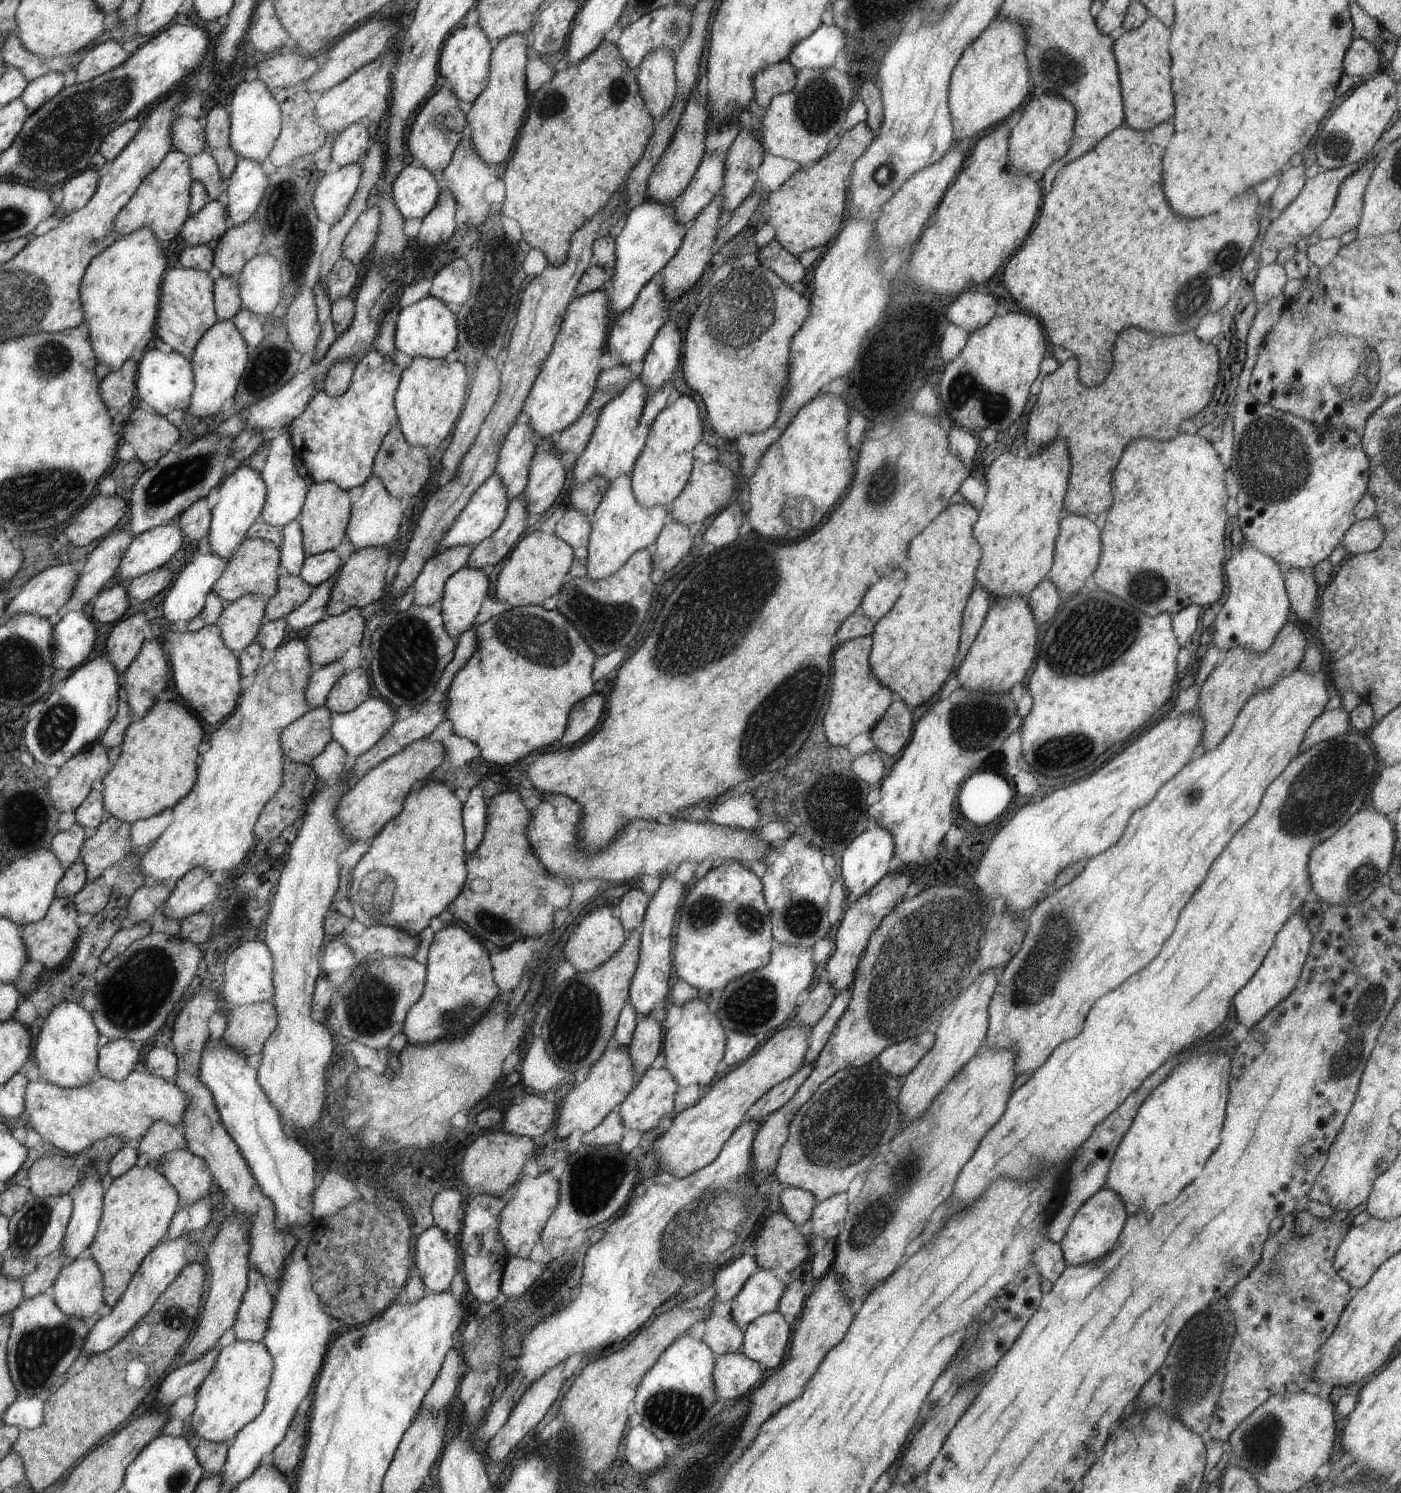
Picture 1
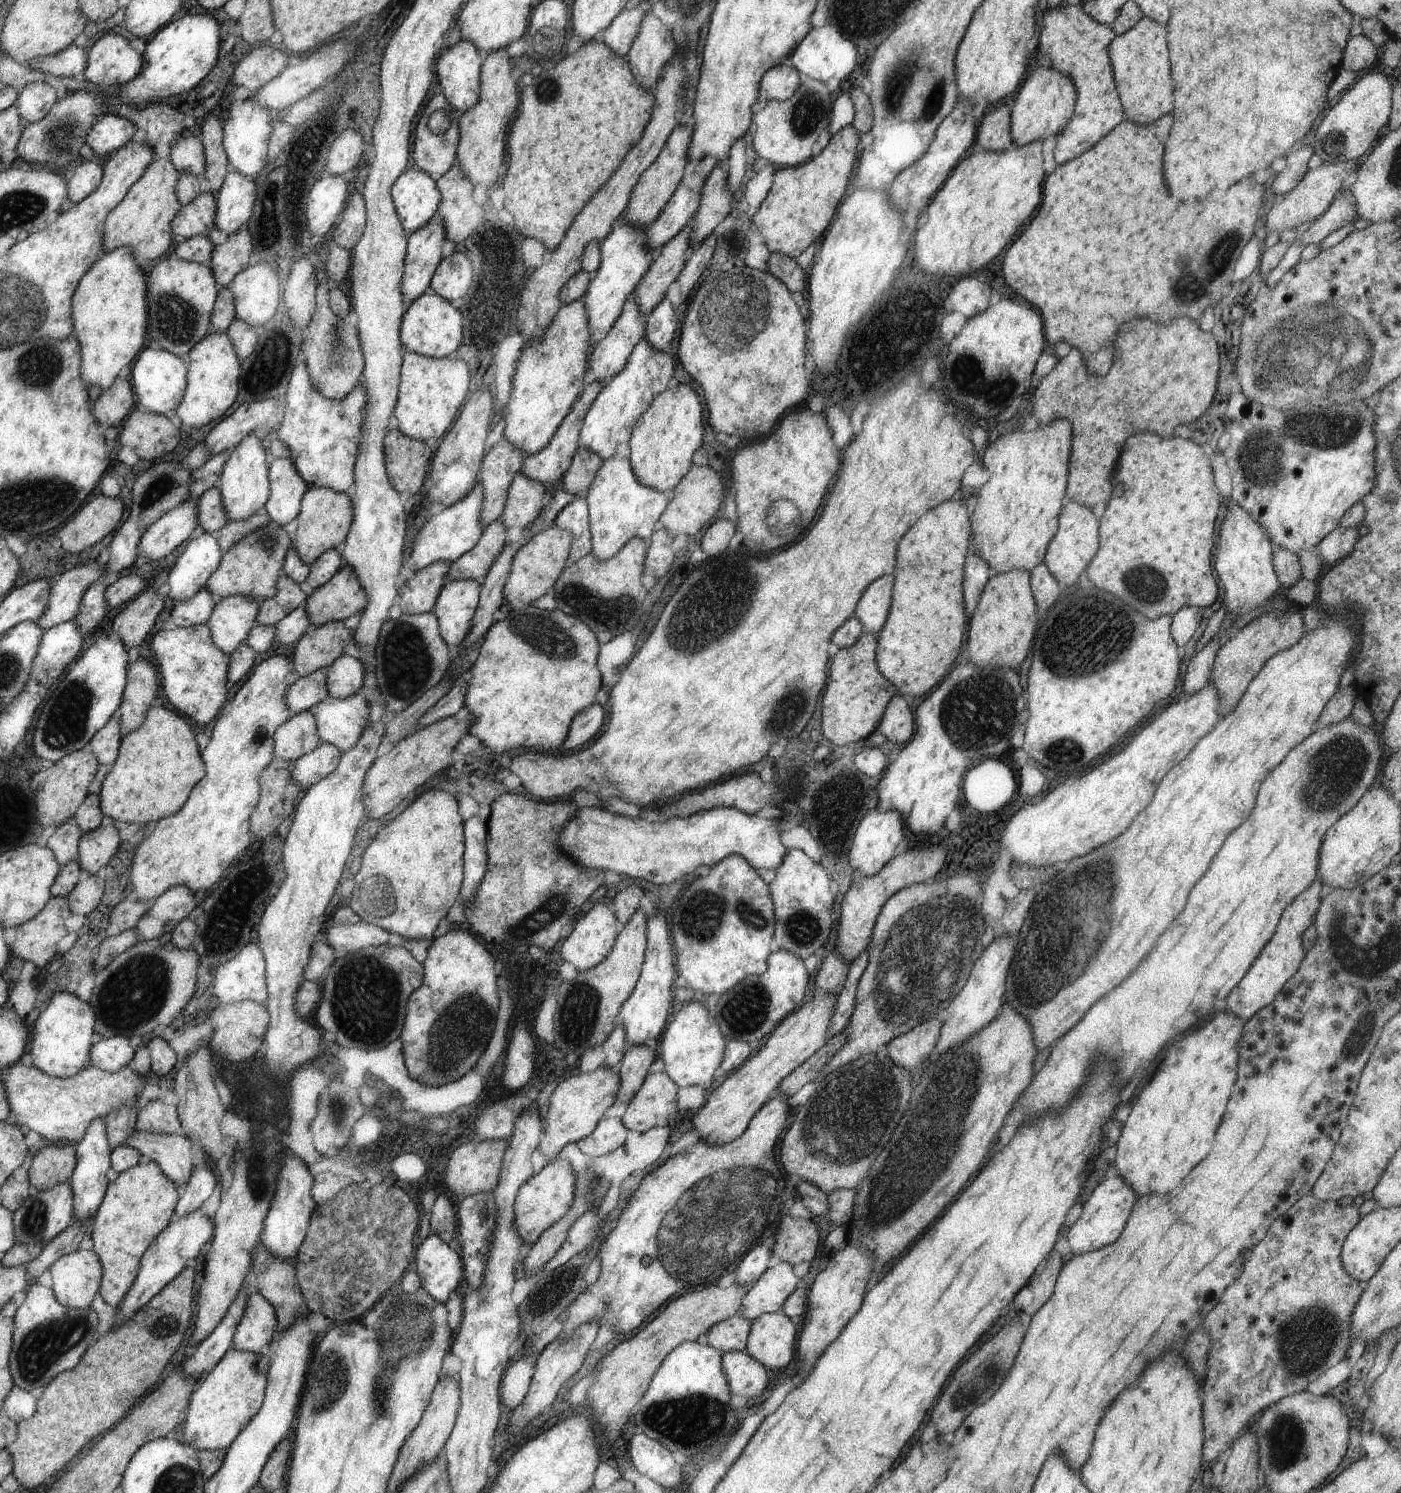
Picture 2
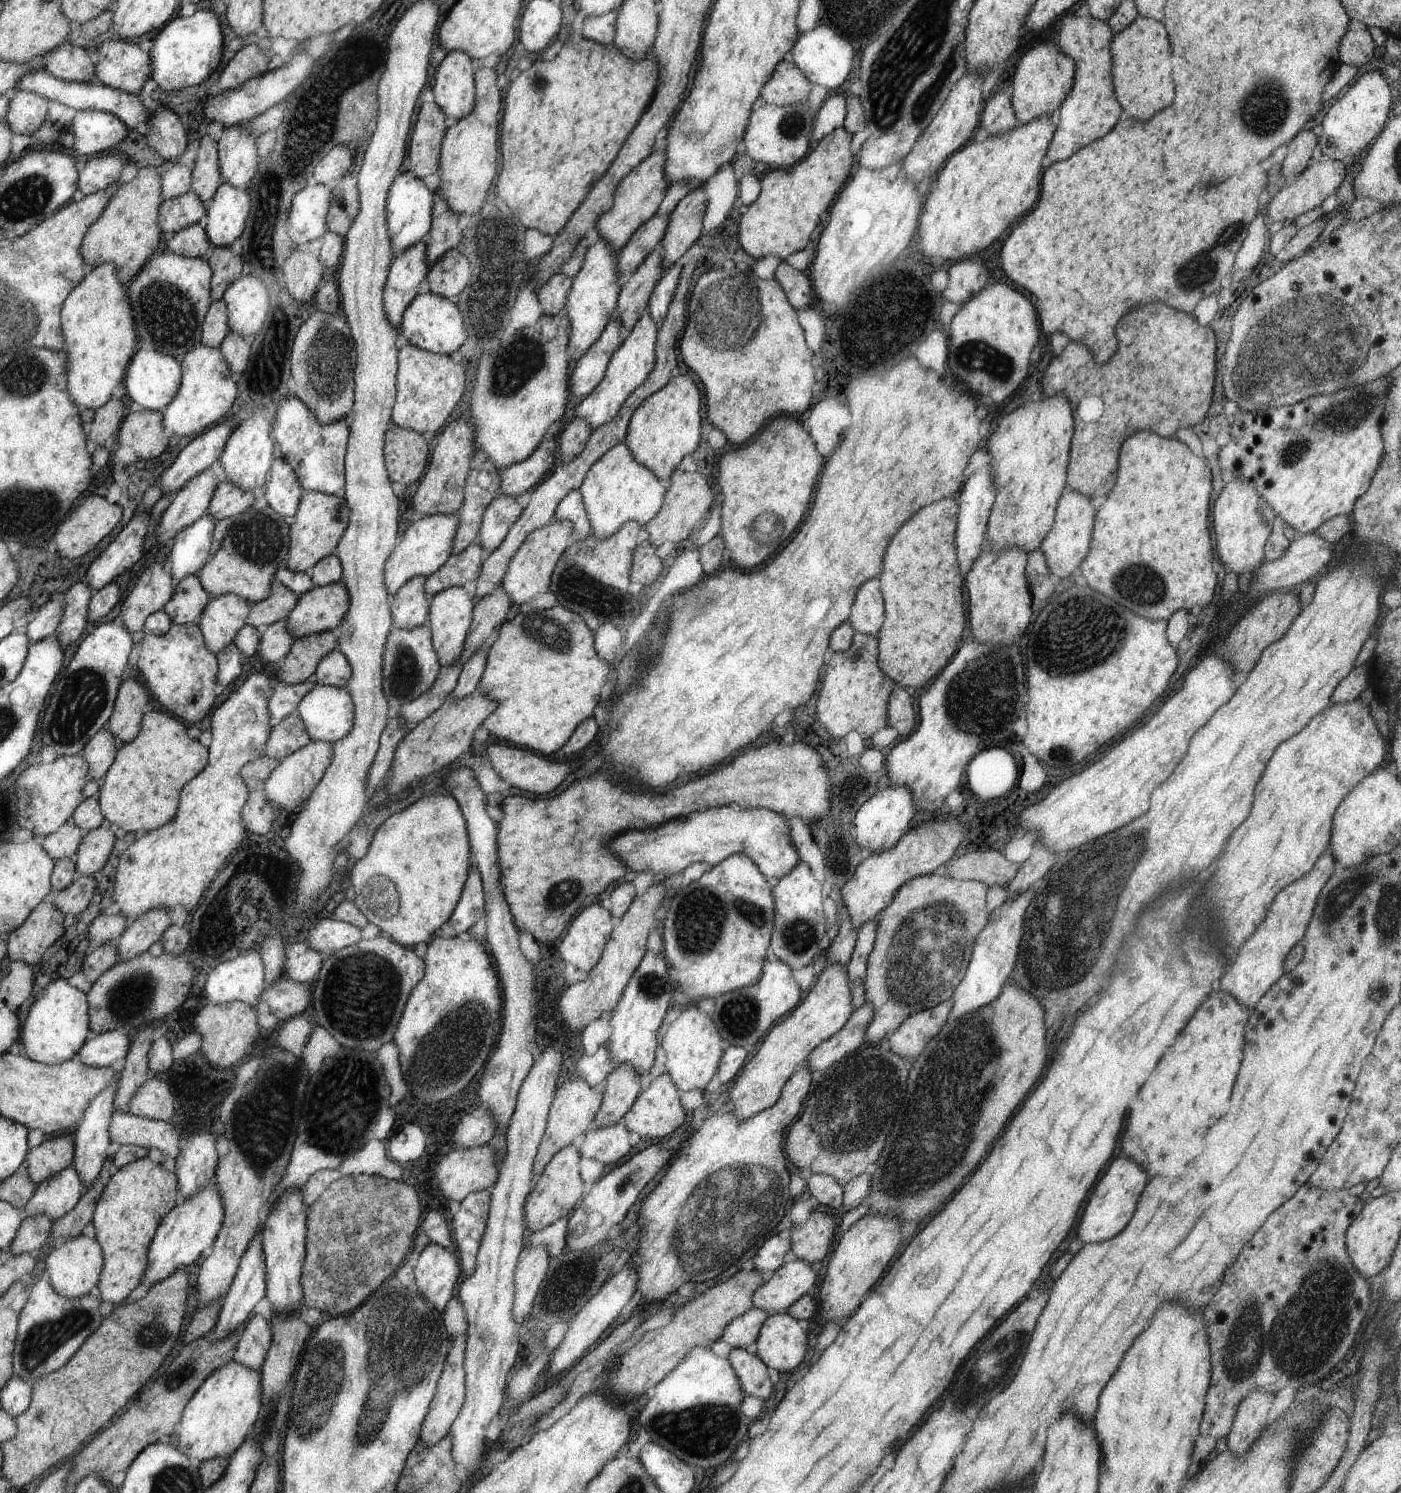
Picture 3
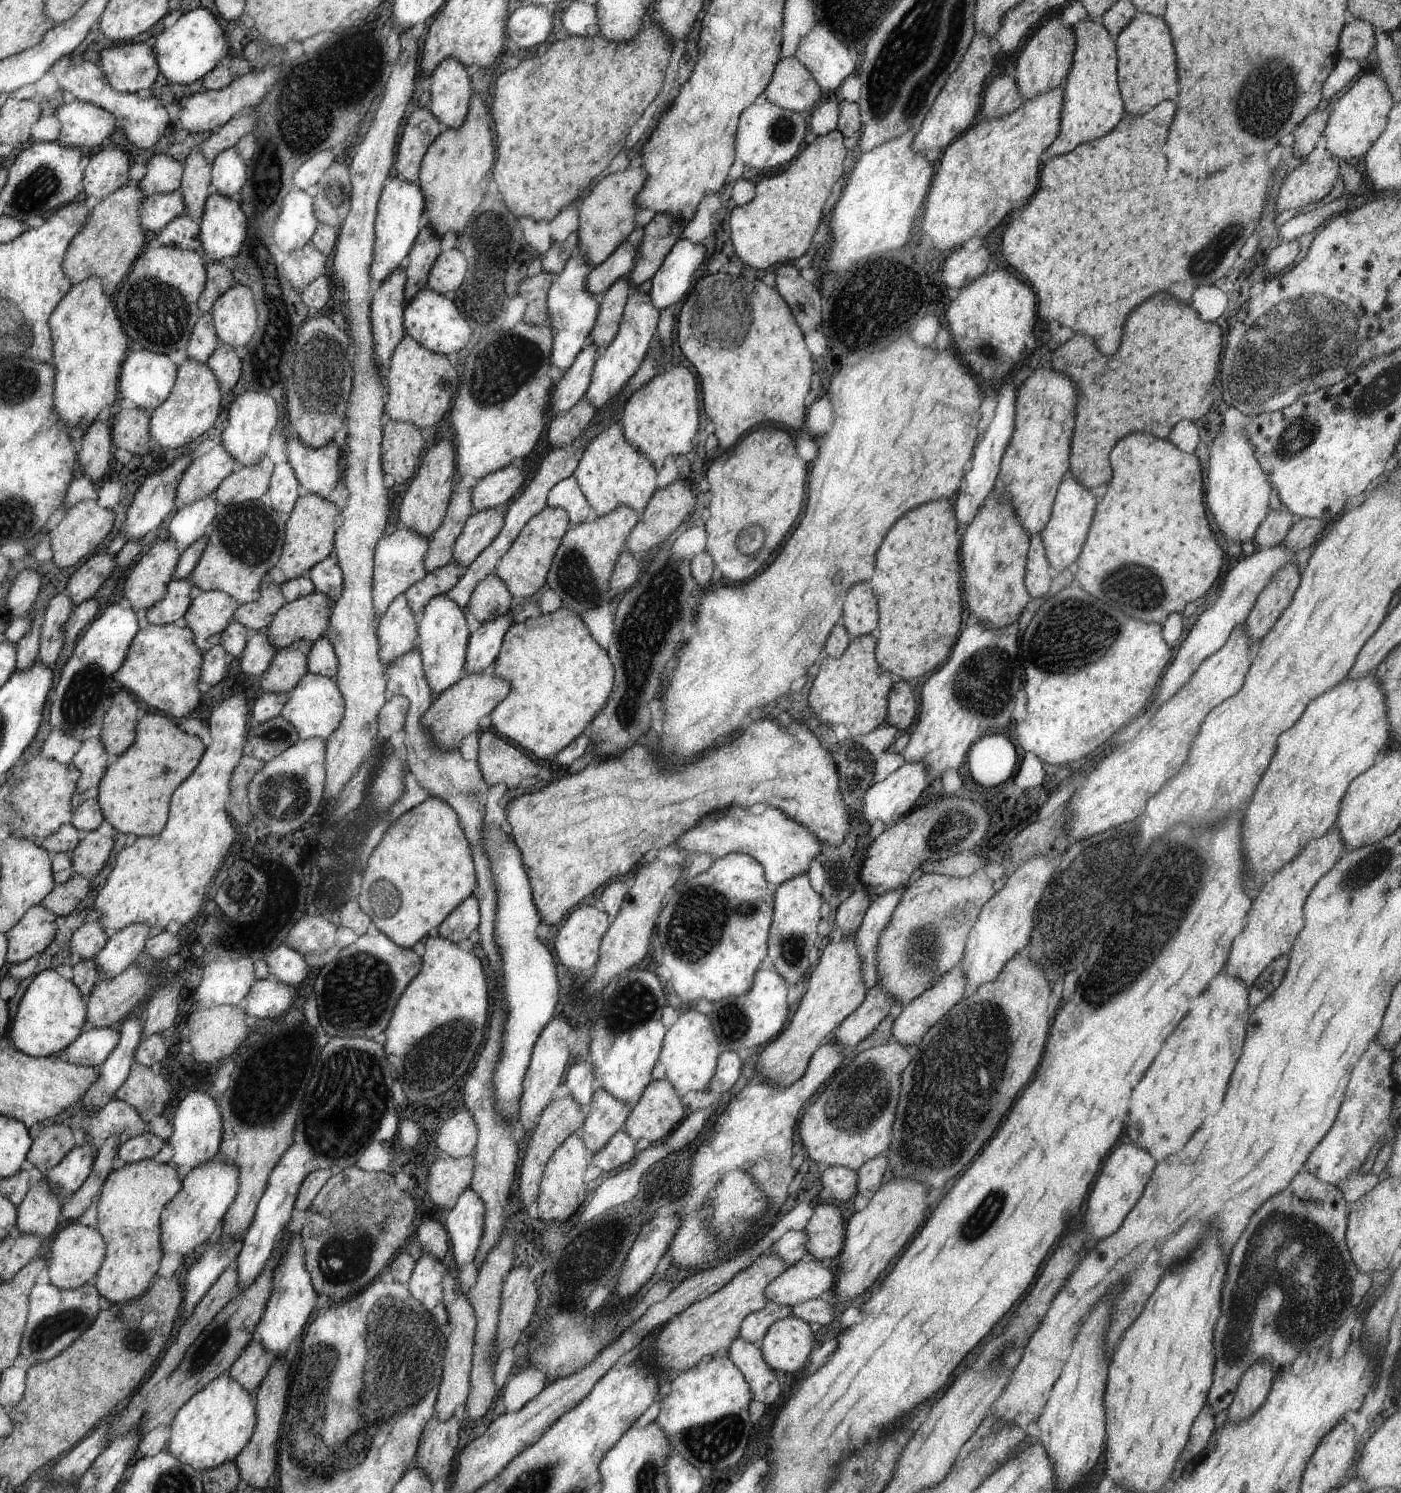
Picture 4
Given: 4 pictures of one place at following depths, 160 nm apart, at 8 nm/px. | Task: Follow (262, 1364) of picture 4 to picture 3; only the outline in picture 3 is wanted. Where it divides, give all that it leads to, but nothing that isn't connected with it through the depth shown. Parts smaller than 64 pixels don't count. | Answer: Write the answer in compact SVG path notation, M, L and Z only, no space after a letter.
M260 1314L250 1316L238 1333L231 1359L260 1370L271 1345L271 1322Z

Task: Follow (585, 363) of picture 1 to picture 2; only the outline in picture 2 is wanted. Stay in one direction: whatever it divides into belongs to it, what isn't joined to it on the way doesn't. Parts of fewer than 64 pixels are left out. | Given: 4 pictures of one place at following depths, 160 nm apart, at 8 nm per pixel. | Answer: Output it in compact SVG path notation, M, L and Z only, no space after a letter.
M580 270L565 284L559 295L564 306L542 338L524 344L516 361L516 370L511 378L510 400L502 408L500 417L506 421L504 437L520 447L527 456L541 451L553 440L566 416L576 406L580 392L584 392L582 386L588 372L590 320L582 298L592 275Z

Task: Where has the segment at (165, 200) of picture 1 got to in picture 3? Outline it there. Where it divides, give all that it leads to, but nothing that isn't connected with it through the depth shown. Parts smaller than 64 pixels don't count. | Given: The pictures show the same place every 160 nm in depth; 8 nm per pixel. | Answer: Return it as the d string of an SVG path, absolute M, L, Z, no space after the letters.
M160 168L139 169L130 182L117 188L104 214L89 228L82 246L87 264L94 268L112 261L118 268L119 279L128 286L156 252L168 248L159 224L159 209L164 199Z

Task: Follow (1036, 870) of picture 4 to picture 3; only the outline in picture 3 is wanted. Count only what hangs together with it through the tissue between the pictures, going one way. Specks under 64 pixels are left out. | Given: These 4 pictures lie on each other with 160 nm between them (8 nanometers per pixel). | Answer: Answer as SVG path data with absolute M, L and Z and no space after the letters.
M1026 891L1015 899L1008 898L1000 908L988 917L986 926L979 932L973 944L967 974L951 996L953 1005L949 1012L949 1018L962 1018L966 1014L976 1012L992 1004L995 998L1000 996L1004 985L1012 976L1016 964L1022 934L1024 934L1024 917L1030 897L1032 897L1032 892Z

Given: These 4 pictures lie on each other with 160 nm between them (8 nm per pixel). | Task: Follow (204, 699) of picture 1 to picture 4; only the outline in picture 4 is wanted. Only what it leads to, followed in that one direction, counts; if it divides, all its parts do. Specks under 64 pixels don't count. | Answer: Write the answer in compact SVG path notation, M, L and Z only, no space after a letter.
M186 624L148 625L134 638L127 659L115 673L116 689L122 689L150 708L175 718L190 716L200 704L200 671L202 652L195 643L193 630Z

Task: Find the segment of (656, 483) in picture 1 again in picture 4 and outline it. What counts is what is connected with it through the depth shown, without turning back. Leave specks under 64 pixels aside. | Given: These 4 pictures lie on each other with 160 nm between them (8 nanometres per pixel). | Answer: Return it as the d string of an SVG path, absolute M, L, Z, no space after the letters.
M670 366L668 371L656 375L626 401L620 423L625 439L649 457L657 470L662 468L668 456L688 454L694 448L692 440L700 426L696 376L684 366Z

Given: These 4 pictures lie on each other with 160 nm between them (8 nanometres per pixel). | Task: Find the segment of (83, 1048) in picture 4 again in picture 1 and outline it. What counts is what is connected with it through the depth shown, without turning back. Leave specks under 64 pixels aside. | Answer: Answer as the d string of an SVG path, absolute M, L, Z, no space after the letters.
M126 1039L110 1041L101 1048L99 1071L102 1077L121 1081L130 1076L138 1060L140 1054L132 1042Z

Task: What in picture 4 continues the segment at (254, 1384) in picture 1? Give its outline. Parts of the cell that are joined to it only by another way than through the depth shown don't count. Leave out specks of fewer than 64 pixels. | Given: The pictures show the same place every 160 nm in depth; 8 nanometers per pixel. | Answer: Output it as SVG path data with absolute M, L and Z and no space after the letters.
M230 1374L217 1376L212 1383L208 1383L201 1391L190 1399L171 1424L171 1436L168 1441L169 1451L179 1461L191 1464L195 1469L208 1470L221 1464L234 1461L244 1450L249 1440L253 1438L257 1422L257 1401L255 1393L251 1393Z

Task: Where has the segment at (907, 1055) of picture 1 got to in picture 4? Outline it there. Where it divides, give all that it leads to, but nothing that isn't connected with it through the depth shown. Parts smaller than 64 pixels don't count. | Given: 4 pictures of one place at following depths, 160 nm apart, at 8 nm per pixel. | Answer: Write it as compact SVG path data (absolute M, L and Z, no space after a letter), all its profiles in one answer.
M961 966L956 967L953 972L947 972L926 992L923 992L910 1004L903 1006L902 1010L895 1014L891 1029L891 1040L914 1050L914 1046L918 1046L922 1042L922 1038L924 1038L928 1030L934 1024L938 1024L946 1016L946 1012L950 1012L962 998L965 998L966 988L967 980L962 974Z

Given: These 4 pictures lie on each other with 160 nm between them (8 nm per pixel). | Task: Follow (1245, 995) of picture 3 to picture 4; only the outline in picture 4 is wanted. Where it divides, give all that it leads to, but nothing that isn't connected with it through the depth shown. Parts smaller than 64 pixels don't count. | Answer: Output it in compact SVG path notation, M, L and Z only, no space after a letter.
M1334 829L1319 839L1310 839L1302 852L1273 877L1267 879L1253 900L1248 918L1240 936L1232 942L1230 960L1226 972L1234 978L1240 978L1248 988L1257 982L1265 968L1278 956L1288 954L1298 933L1304 928L1304 907L1307 896L1312 892L1318 880L1322 878L1340 860L1346 852L1345 844Z

